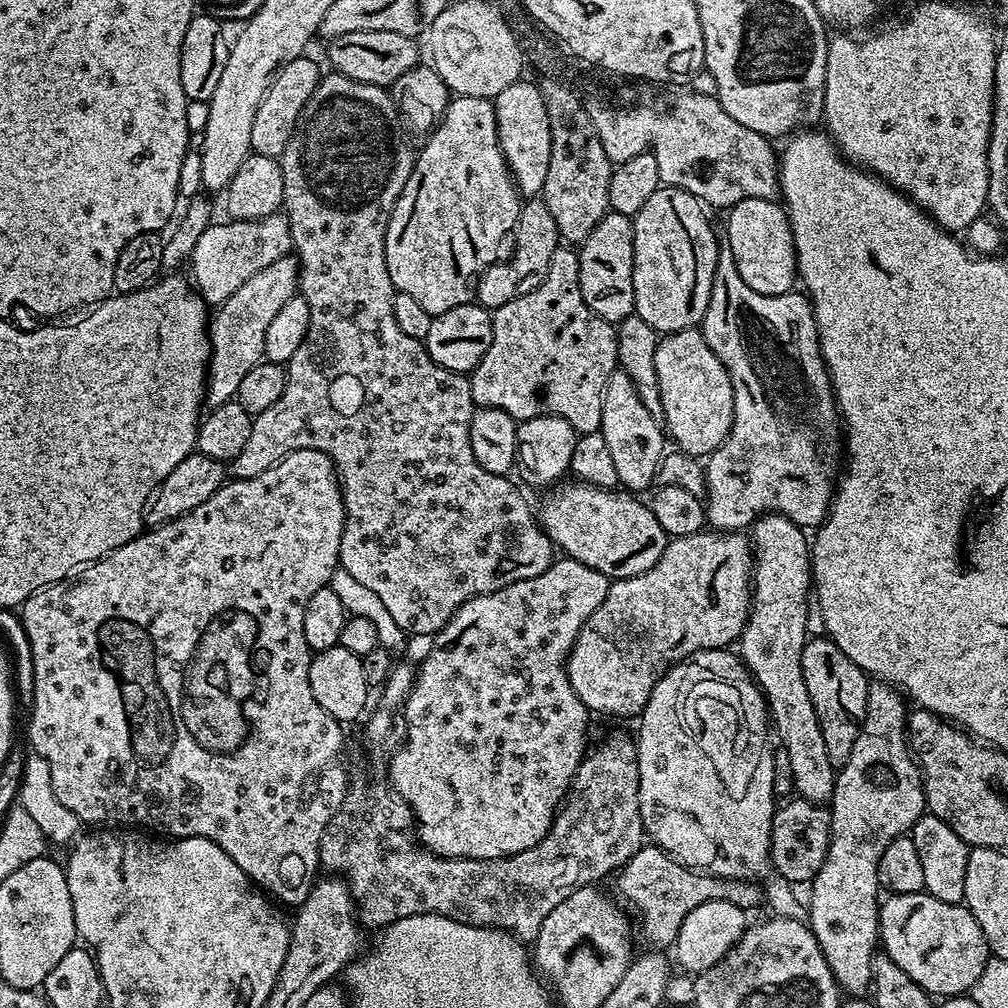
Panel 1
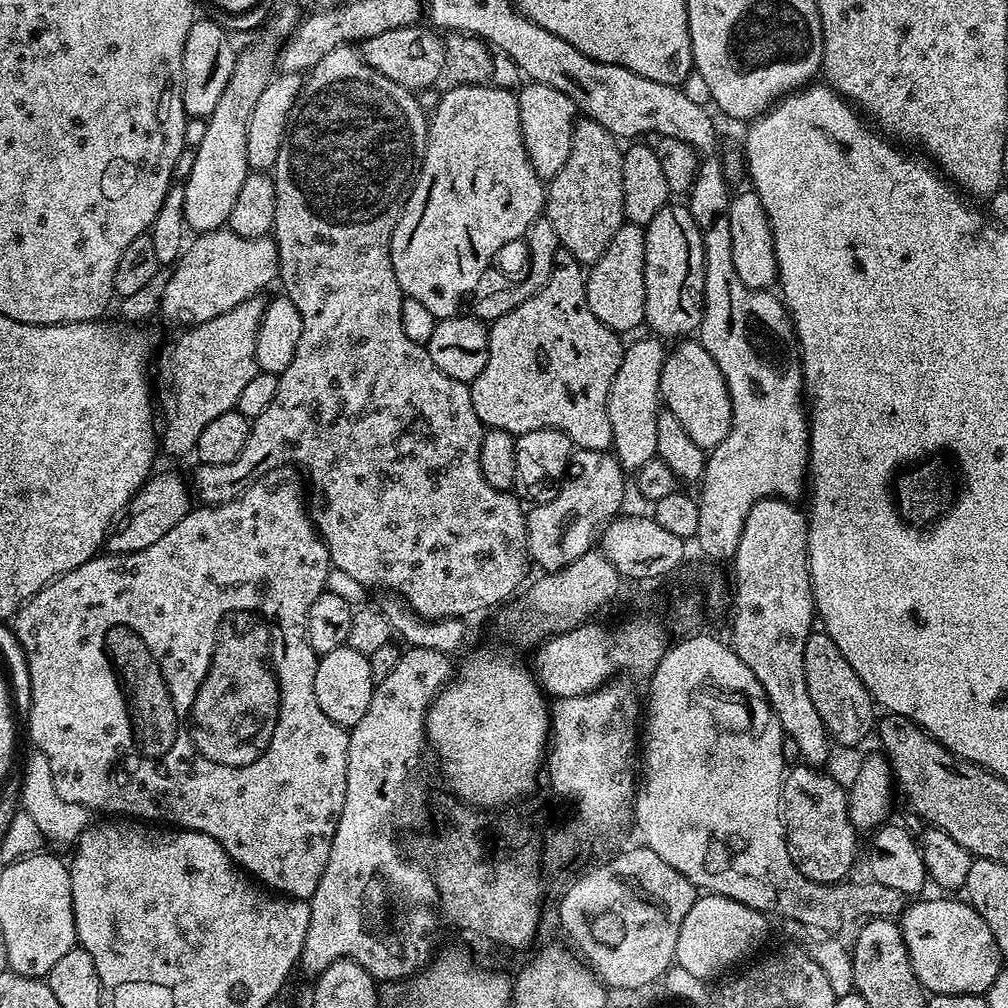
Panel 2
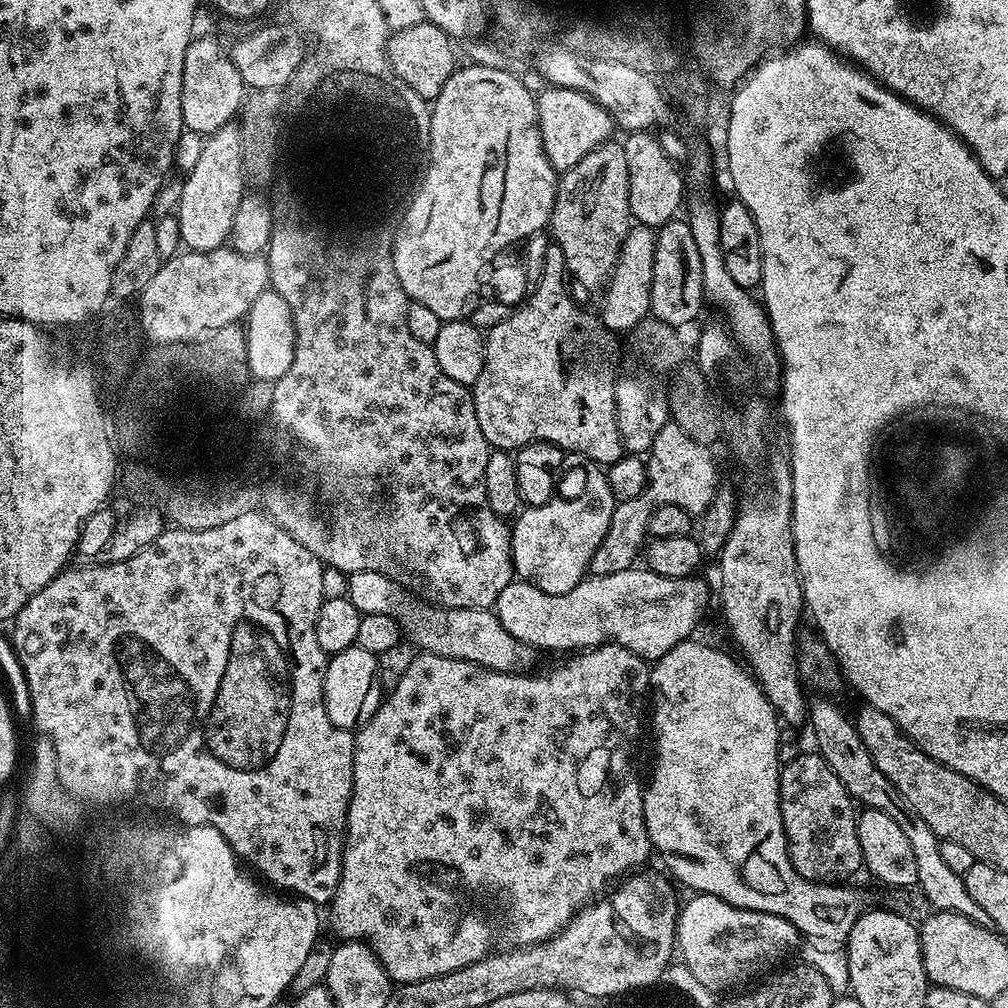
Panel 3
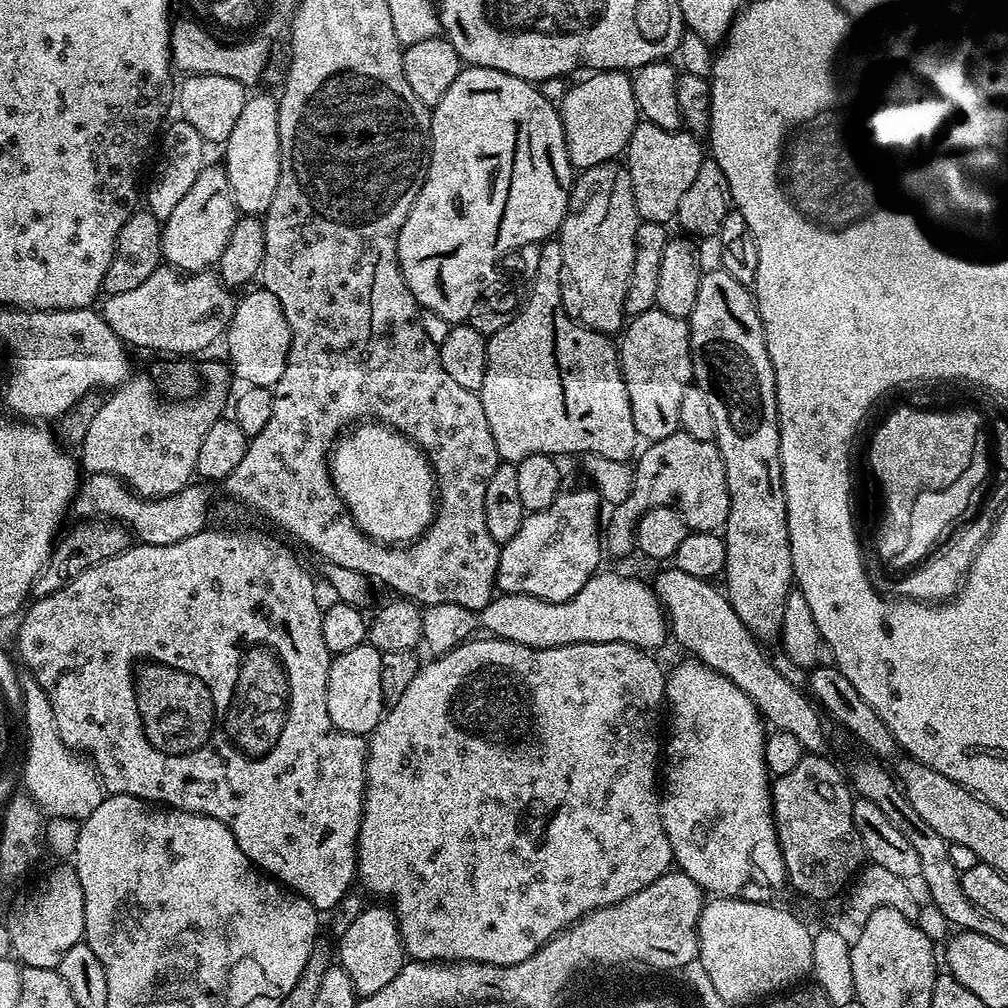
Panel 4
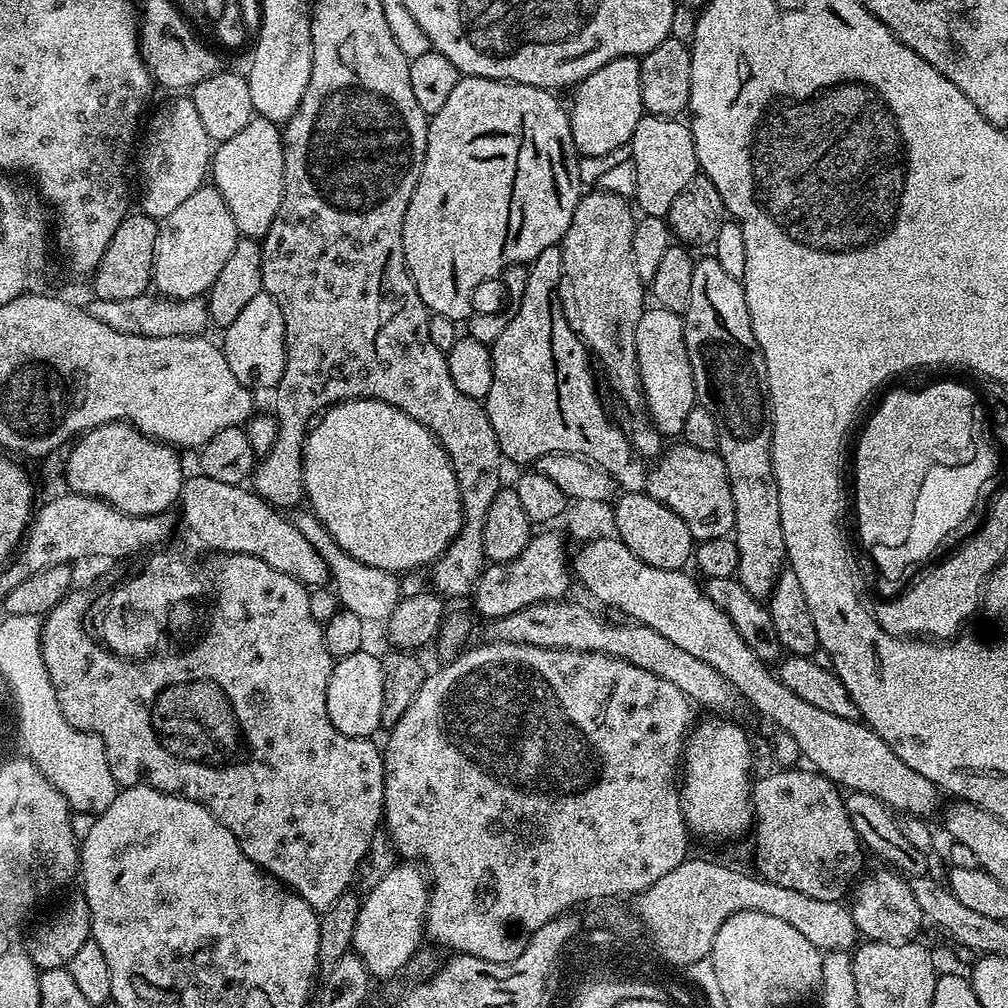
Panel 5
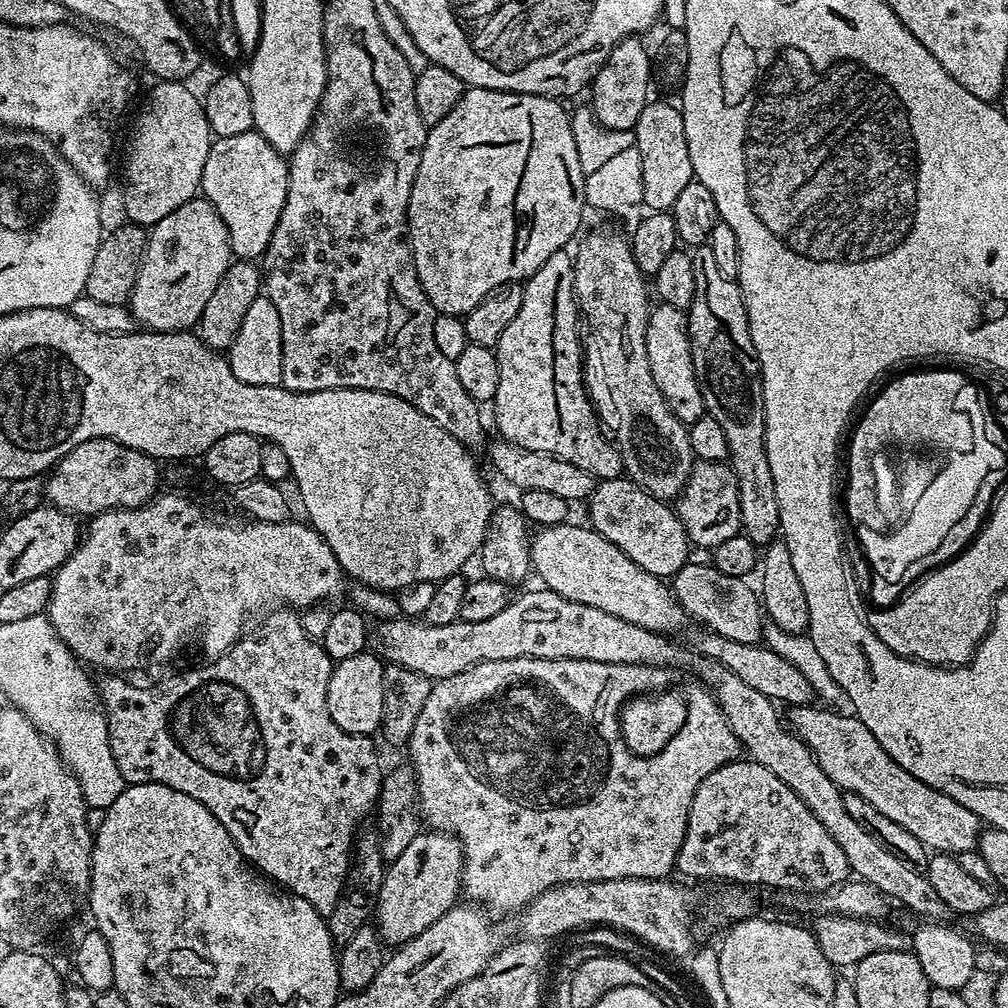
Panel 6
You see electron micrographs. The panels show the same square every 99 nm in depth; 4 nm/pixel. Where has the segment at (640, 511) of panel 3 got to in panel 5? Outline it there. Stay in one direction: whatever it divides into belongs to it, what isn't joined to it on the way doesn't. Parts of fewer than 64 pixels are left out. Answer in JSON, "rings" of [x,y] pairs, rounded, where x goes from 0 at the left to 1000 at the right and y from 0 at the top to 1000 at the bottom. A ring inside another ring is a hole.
{"rings":[[[671,439],[668,444],[660,443],[650,453],[648,460],[651,461],[643,468],[643,492],[669,506],[669,510],[681,518],[688,537],[723,531],[730,523],[730,503],[718,455],[713,447],[692,446],[692,442]]]}

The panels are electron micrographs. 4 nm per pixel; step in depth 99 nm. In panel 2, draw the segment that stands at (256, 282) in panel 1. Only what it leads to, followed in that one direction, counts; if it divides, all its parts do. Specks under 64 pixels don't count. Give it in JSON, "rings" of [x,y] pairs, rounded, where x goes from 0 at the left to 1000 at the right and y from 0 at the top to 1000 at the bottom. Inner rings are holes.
{"rings":[[[261,293],[250,294],[244,300],[232,304],[232,308],[224,308],[224,312],[216,312],[216,315],[208,315],[208,319],[200,319],[188,324],[171,341],[171,346],[163,353],[163,417],[167,422],[161,425],[161,444],[171,452],[179,452],[182,448],[189,449],[196,438],[196,431],[216,411],[231,408],[236,399],[236,391],[248,380],[248,375],[255,371],[254,340],[256,339],[256,323],[260,319],[260,312],[264,298]]]}

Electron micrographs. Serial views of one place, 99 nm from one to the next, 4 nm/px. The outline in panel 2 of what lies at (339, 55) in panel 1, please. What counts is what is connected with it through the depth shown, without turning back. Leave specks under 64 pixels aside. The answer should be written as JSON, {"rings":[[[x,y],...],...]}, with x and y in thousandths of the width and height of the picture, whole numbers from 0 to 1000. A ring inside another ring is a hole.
{"rings":[[[410,26],[383,30],[379,34],[371,34],[371,38],[360,41],[356,45],[357,57],[375,73],[383,73],[387,81],[395,81],[406,89],[425,89],[429,82],[438,74],[441,74],[440,46],[441,41],[432,36],[434,33],[428,27]]]}

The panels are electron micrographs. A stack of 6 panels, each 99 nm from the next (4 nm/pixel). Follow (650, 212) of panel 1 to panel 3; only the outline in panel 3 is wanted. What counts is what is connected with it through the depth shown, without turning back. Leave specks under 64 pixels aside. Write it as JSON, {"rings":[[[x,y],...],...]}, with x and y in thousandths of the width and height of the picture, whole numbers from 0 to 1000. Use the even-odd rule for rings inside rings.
{"rings":[[[668,216],[651,230],[649,252],[649,276],[645,284],[646,313],[650,316],[668,323],[683,321],[690,317],[700,306],[700,295],[696,284],[696,260],[692,256],[692,244],[688,232],[685,232],[682,217]]]}

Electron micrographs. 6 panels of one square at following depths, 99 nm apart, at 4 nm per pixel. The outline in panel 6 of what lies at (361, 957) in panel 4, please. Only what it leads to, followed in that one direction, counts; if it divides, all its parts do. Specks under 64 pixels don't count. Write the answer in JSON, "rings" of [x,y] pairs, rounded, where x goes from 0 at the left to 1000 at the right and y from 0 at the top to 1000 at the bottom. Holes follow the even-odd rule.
{"rings":[[[417,823],[395,851],[384,858],[379,883],[371,894],[371,920],[385,938],[407,935],[423,919],[431,919],[438,907],[451,901],[458,889],[456,872],[460,848],[451,829],[432,823]]]}

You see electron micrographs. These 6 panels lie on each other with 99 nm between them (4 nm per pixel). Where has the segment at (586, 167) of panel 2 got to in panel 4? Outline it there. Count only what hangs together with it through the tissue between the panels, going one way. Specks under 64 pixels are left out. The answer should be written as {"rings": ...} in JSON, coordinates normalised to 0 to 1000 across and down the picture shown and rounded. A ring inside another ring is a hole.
{"rings":[[[618,162],[585,165],[568,178],[554,241],[558,244],[563,277],[567,277],[579,305],[573,317],[580,325],[608,331],[620,324],[619,301],[625,272],[629,268],[631,229],[636,221],[629,200],[629,185]]]}

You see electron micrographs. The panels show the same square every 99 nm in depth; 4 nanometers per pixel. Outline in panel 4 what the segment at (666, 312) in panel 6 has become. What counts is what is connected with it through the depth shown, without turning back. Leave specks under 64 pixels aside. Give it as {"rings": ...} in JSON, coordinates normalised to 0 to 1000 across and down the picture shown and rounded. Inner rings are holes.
{"rings":[[[650,305],[641,308],[641,312],[626,314],[614,334],[615,370],[621,379],[621,391],[625,391],[629,427],[636,438],[665,435],[665,431],[676,428],[677,391],[688,380],[683,331],[680,314],[661,312]]]}

